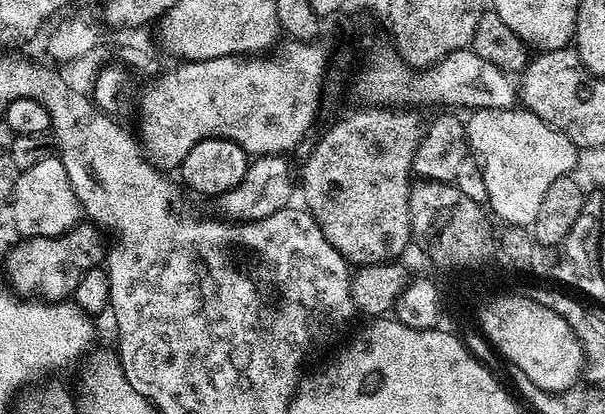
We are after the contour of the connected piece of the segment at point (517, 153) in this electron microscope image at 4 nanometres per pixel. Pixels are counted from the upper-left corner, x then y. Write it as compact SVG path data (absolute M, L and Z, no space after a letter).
M523 106L510 108L477 108L471 113L472 117L466 120L466 137L471 155L476 155L480 163L480 176L484 179L484 192L488 195L487 207L496 211L500 220L505 220L505 225L524 226L528 222L534 222L538 218L538 206L542 206L542 198L546 190L550 190L551 184L560 176L567 176L573 171L577 162L578 149L566 134L562 134L557 128L552 128L538 114L529 112Z

